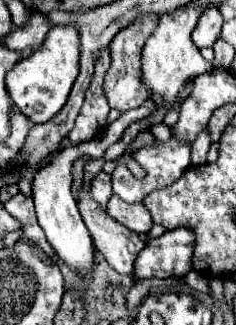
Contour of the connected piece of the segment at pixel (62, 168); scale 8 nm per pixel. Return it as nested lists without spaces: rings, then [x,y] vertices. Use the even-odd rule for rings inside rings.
[[[146,102],[144,106],[136,108],[136,110],[128,110],[124,112],[116,122],[112,122],[108,126],[108,134],[102,134],[102,138],[94,138],[86,144],[78,144],[78,148],[74,146],[66,146],[66,148],[60,148],[56,150],[50,160],[40,166],[34,174],[34,180],[32,180],[32,198],[34,198],[34,206],[36,206],[36,216],[38,216],[38,222],[42,226],[42,230],[46,232],[46,238],[48,242],[52,244],[52,248],[56,250],[56,254],[68,264],[68,266],[74,266],[80,274],[88,276],[92,266],[94,266],[94,246],[92,246],[92,236],[88,234],[88,228],[78,212],[78,206],[76,206],[76,200],[72,196],[72,174],[70,174],[70,168],[72,168],[72,162],[80,156],[86,156],[88,152],[92,152],[94,158],[102,158],[106,148],[112,146],[114,142],[118,142],[122,138],[122,134],[126,132],[126,128],[144,118],[148,112],[152,110],[150,102]]]

